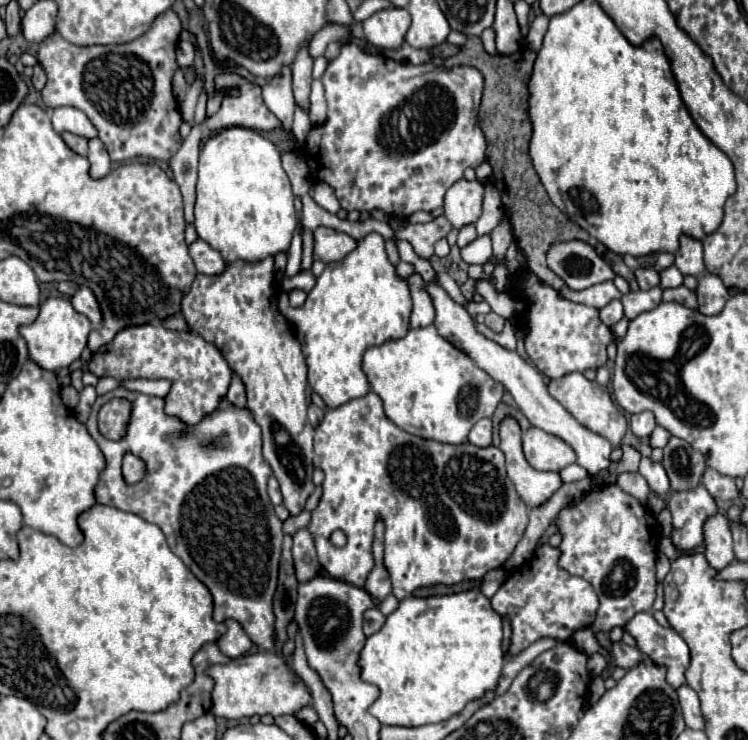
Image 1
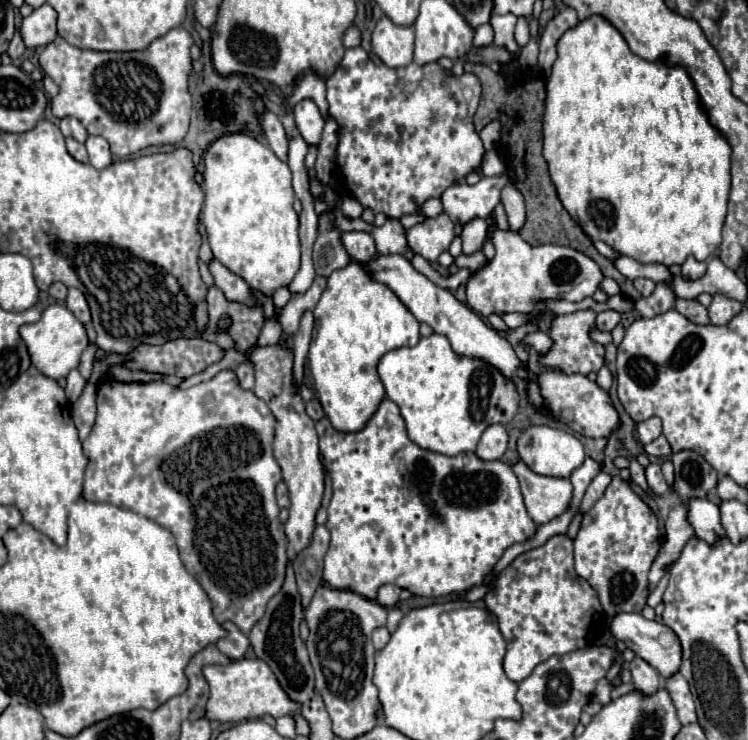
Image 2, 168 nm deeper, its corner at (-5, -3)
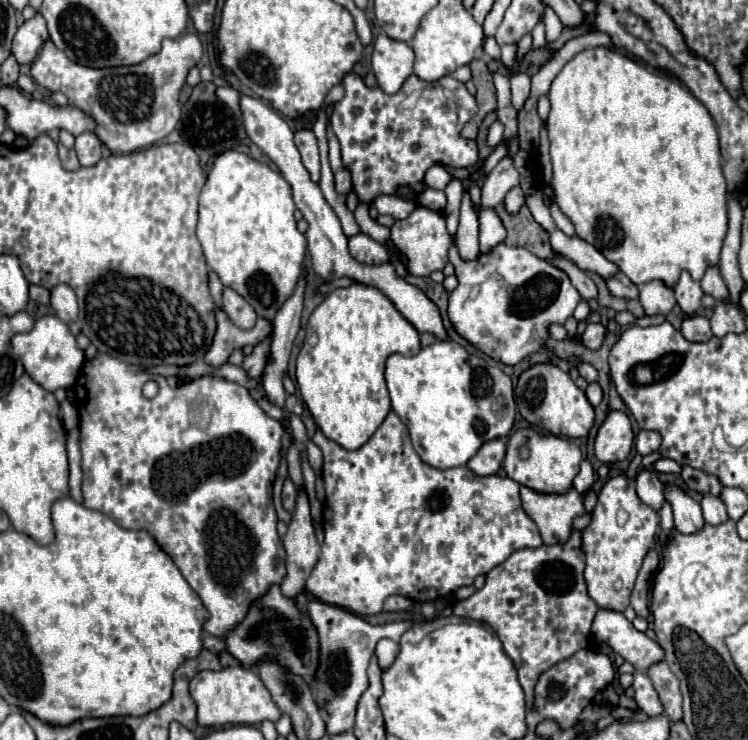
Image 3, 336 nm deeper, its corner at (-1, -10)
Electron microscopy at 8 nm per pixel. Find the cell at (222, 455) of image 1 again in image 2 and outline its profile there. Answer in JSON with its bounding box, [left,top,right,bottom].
[83,371,287,633]

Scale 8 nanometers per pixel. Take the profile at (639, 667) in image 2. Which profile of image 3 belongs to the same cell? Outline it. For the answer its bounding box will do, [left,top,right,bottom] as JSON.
[633,672,663,716]

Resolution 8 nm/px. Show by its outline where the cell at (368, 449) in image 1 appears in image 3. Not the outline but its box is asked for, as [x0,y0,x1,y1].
[307,410,541,614]

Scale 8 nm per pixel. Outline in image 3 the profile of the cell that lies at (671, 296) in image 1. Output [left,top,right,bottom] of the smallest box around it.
[681,316,713,342]

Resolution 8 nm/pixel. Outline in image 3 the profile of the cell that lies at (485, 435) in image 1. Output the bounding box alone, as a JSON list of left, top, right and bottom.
[467,440,505,476]

